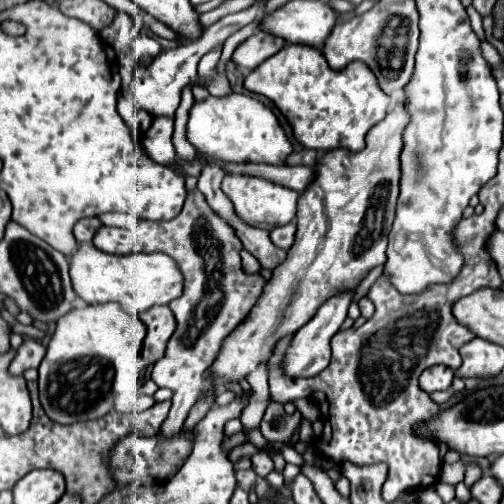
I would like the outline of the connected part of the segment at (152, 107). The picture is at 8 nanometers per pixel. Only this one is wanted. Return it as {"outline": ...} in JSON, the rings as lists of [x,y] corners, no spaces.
{"outline":[[[250,6],[242,12],[236,12],[236,14],[228,14],[224,18],[220,18],[216,24],[204,28],[202,36],[196,38],[196,40],[190,40],[190,42],[184,42],[182,46],[174,48],[174,50],[162,50],[162,54],[142,72],[142,76],[138,76],[134,82],[132,82],[132,92],[134,92],[134,98],[136,102],[148,110],[152,116],[172,116],[174,118],[174,112],[180,104],[180,92],[186,84],[190,82],[196,82],[198,76],[196,76],[196,68],[198,68],[198,62],[204,54],[208,54],[210,50],[218,48],[224,44],[224,40],[228,36],[232,36],[234,32],[238,32],[240,28],[244,28],[246,24],[250,24],[252,20],[256,20],[256,16],[260,14],[260,6]]]}

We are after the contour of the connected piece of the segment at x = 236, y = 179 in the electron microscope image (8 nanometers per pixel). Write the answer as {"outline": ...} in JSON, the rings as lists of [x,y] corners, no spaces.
{"outline":[[[226,174],[222,180],[222,192],[232,200],[236,214],[240,214],[240,218],[246,224],[258,226],[258,228],[274,228],[274,226],[282,226],[288,224],[296,218],[296,202],[298,202],[298,192],[284,188],[280,184],[272,184],[264,178],[256,178],[256,176],[242,176],[242,174]]]}

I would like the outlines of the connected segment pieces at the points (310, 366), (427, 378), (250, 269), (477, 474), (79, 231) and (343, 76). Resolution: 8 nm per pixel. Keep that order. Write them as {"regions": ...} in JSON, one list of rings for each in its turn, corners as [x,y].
{"regions":[[[[342,290],[334,296],[330,296],[314,314],[314,318],[304,324],[304,328],[300,328],[292,340],[292,346],[288,348],[286,360],[284,360],[284,374],[292,376],[292,378],[300,378],[300,376],[316,376],[318,372],[322,372],[328,362],[330,362],[330,338],[340,330],[342,322],[348,316],[348,306],[354,300],[356,290]]],[[[432,366],[422,372],[420,376],[420,388],[424,392],[436,392],[436,390],[446,390],[450,388],[454,378],[454,370],[448,366]]],[[[242,250],[242,268],[248,274],[256,274],[260,270],[260,262],[248,250]]],[[[468,464],[464,484],[466,484],[468,488],[472,488],[472,484],[474,484],[474,482],[478,482],[480,478],[482,478],[482,470],[480,470],[480,466],[478,466],[478,464]]],[[[82,218],[76,226],[74,226],[74,236],[78,242],[92,242],[94,234],[98,232],[98,228],[102,226],[100,218]]],[[[286,44],[244,78],[244,88],[270,98],[288,118],[294,138],[304,148],[324,152],[336,148],[360,152],[364,136],[386,116],[390,106],[390,98],[380,92],[376,76],[364,62],[350,62],[336,72],[328,68],[320,50],[304,44]]]]}

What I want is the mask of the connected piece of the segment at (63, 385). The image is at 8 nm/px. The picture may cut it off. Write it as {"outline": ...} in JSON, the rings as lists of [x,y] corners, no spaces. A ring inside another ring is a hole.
{"outline":[[[88,304],[74,308],[56,322],[56,332],[48,344],[40,372],[40,402],[48,416],[60,424],[94,420],[112,410],[114,404],[114,366],[126,366],[130,380],[140,376],[140,346],[146,326],[136,314],[128,314],[120,304]]]}

